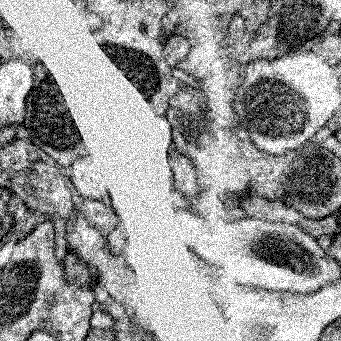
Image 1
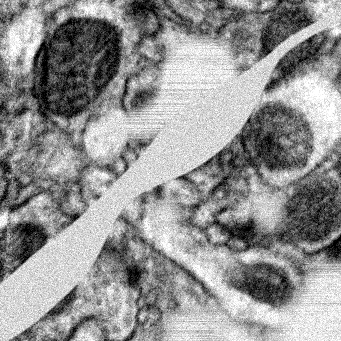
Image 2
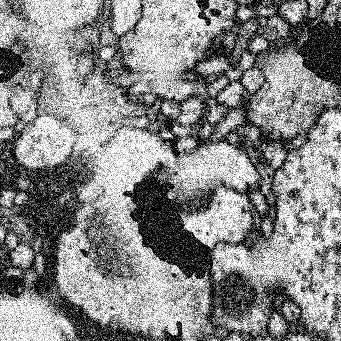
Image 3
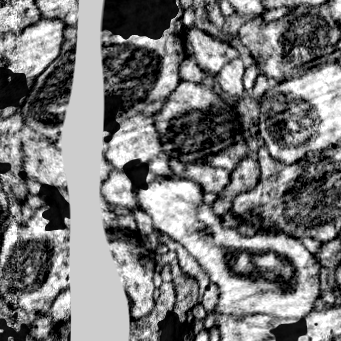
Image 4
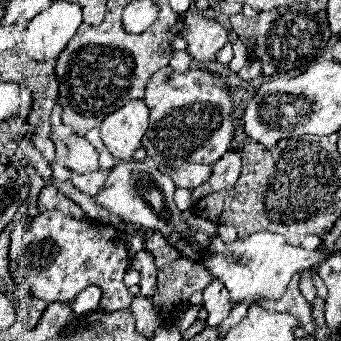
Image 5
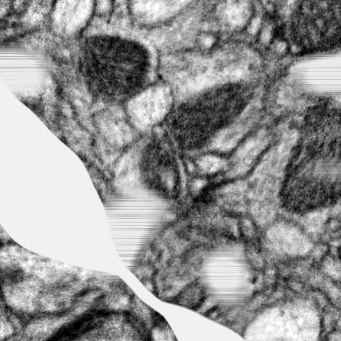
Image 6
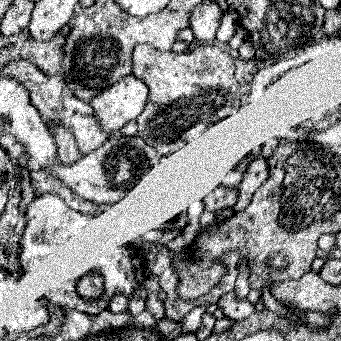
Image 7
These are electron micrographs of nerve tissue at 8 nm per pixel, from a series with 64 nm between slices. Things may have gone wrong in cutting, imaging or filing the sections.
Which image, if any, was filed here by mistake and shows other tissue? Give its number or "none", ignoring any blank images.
3

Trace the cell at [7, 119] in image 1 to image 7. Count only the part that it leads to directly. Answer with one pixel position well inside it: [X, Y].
[57, 7]

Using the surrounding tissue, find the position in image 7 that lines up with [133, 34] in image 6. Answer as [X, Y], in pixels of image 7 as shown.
[114, 25]

